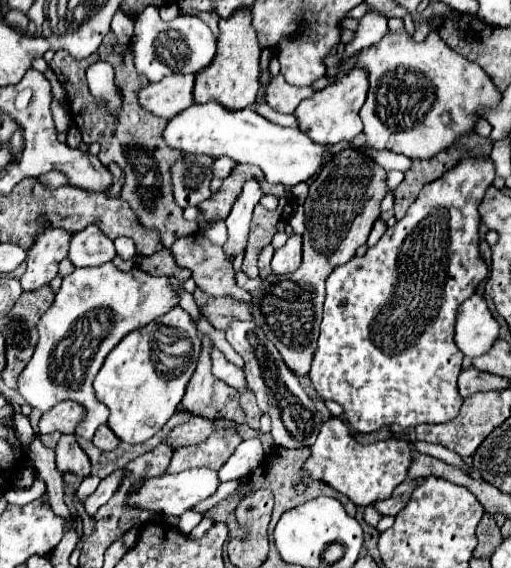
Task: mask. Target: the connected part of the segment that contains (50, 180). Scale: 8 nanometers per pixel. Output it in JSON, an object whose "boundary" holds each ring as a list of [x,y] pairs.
{"boundary":[[[52,170],[52,172],[48,172],[48,174],[42,174],[42,176],[38,178],[38,182],[40,182],[42,186],[48,186],[48,188],[58,188],[58,186],[68,184],[68,178],[66,178],[64,174],[60,174],[58,170]]]}

